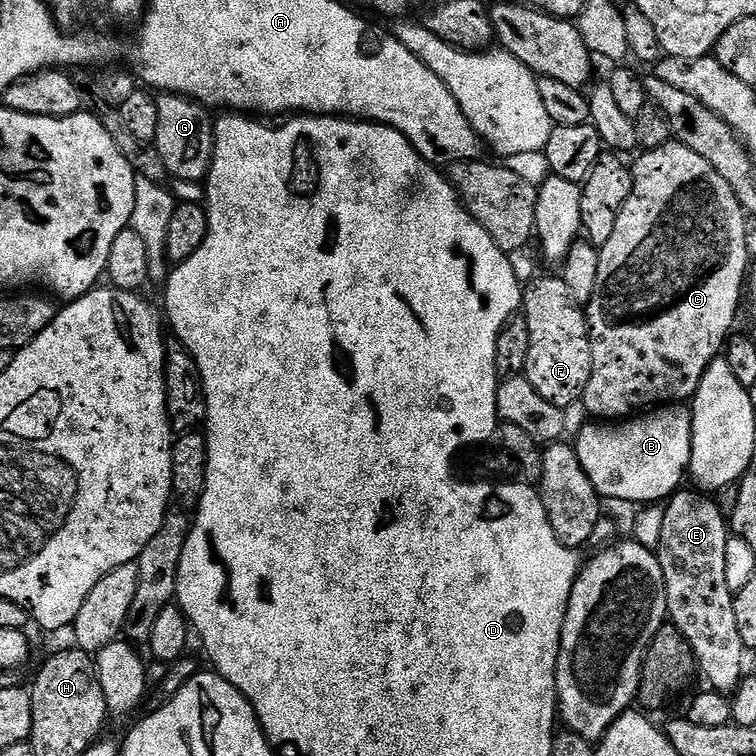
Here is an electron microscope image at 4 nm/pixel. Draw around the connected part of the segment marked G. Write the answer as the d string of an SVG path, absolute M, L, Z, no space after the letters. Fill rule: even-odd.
M175 94L157 95L156 105L158 106L158 134L154 145L162 156L167 175L172 178L177 176L180 180L203 181L212 165L214 142L216 141L216 126L213 113L196 100L189 100L186 96L177 96Z

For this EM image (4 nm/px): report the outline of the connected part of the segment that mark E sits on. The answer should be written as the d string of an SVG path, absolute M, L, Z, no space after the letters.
M687 488L679 489L669 497L664 508L660 538L656 547L659 565L662 566L664 584L667 590L667 610L672 626L686 638L695 654L701 677L706 678L709 687L724 695L731 695L743 680L742 666L746 649L739 637L738 622L734 615L734 594L726 581L726 546L730 539L730 526L724 511L705 493Z

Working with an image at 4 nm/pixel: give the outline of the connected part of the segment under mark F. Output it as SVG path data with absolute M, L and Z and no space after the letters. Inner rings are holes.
M552 274L523 285L522 314L530 330L530 354L526 354L523 376L538 394L542 394L542 398L546 398L546 402L569 408L583 397L586 382L590 382L592 351L585 309L574 302L566 282L559 275Z

